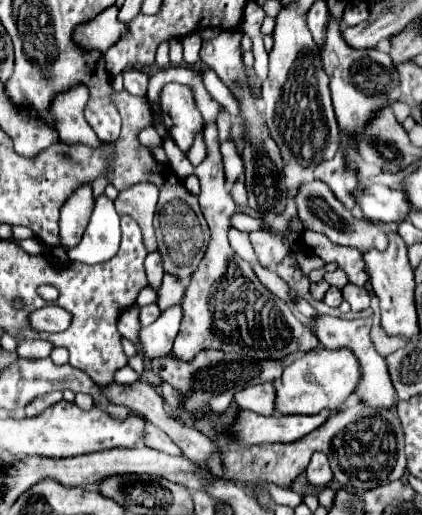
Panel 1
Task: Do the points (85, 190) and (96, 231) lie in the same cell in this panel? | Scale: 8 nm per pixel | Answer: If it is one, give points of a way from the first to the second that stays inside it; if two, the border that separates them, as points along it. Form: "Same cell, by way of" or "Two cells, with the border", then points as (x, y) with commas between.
Two cells, with the border (65, 248), (77, 245), (84, 236), (84, 231), (88, 226), (95, 207), (95, 201)

